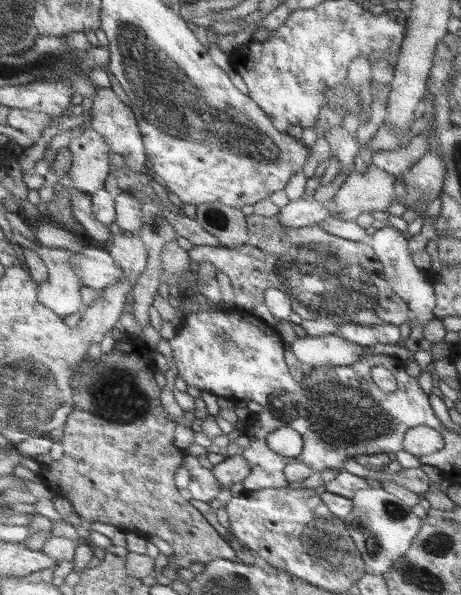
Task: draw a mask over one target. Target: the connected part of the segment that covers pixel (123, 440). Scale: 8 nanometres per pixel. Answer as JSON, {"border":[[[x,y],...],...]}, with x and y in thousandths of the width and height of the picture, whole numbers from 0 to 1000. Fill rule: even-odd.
{"border":[[[273,563],[252,573],[241,593],[221,597],[210,607],[193,607],[189,600],[176,608],[156,642],[165,659],[163,689],[148,701],[139,723],[139,770],[108,783],[89,783],[82,802],[117,832],[152,840],[158,854],[191,879],[243,881],[273,896],[312,894],[358,908],[377,924],[364,953],[377,955],[382,963],[412,955],[414,948],[447,951],[473,939],[518,945],[508,921],[408,840],[395,837],[382,817],[382,792],[401,783],[403,763],[380,750],[384,706],[351,686],[351,652],[334,635],[334,624],[330,588],[291,563]]]}

